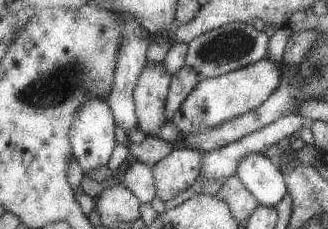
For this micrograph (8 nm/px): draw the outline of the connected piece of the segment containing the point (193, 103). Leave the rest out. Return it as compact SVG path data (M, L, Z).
M267 56L262 57L255 63L220 76L200 79L171 121L183 134L202 132L204 129L220 126L223 122L258 108L277 91L280 83L281 69L271 59L267 59Z

